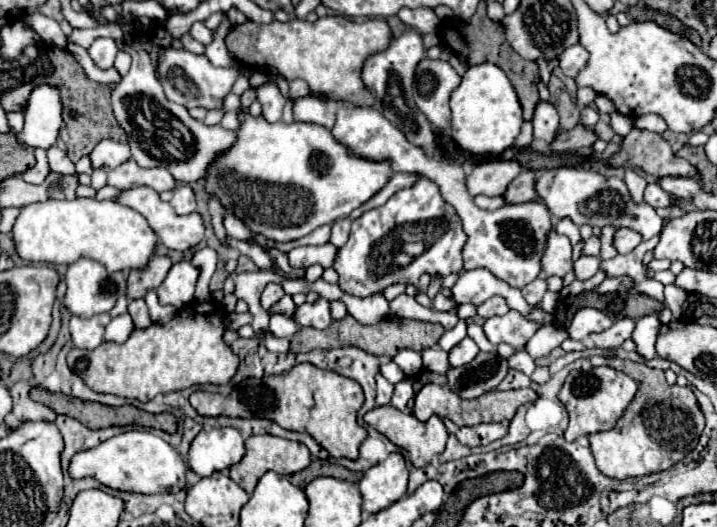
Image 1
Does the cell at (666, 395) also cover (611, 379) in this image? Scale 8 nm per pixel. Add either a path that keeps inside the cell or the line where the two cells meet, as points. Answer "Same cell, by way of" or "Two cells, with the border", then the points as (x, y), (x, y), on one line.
Two cells, with the border (586, 439), (588, 435), (611, 430), (619, 421), (619, 418), (623, 416), (638, 390), (637, 382), (624, 372), (615, 370), (610, 366), (593, 367)

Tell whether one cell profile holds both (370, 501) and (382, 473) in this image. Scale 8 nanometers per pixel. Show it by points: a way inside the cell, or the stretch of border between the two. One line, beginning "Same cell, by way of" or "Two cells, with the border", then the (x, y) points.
Same cell, by way of (369, 487)

